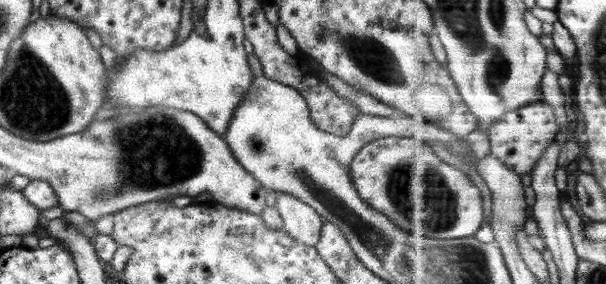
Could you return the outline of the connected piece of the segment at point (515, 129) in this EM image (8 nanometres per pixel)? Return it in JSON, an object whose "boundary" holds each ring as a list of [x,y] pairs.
{"boundary":[[[542,100],[508,112],[501,120],[497,118],[488,134],[492,152],[496,157],[504,161],[510,169],[514,169],[518,175],[533,175],[549,146],[560,139],[561,124],[554,105]]]}

